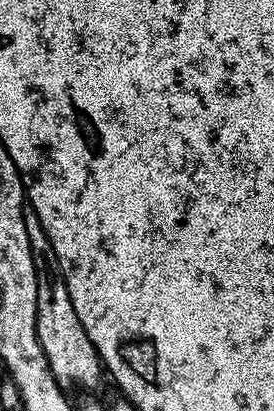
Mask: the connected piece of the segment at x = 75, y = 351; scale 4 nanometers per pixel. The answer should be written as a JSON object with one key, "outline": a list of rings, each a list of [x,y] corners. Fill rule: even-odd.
{"outline":[[[23,206],[22,216],[28,229],[28,241],[34,253],[35,268],[51,267],[51,271],[42,271],[38,276],[38,308],[36,309],[36,333],[40,341],[40,349],[44,349],[44,357],[48,357],[48,365],[56,377],[56,381],[64,389],[83,387],[86,393],[94,393],[104,379],[104,368],[98,350],[88,341],[88,333],[84,333],[84,325],[80,325],[80,317],[76,317],[76,309],[72,309],[72,297],[68,297],[66,283],[62,280],[57,268],[58,258],[50,251],[50,242],[40,225],[40,217],[33,207]]]}

